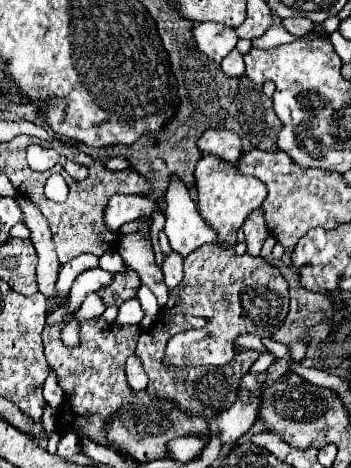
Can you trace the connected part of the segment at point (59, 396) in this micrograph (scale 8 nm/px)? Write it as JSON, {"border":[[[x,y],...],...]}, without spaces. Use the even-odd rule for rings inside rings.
{"border":[[[49,369],[49,376],[43,386],[43,397],[46,403],[56,411],[61,408],[61,404],[63,404],[65,399],[65,394],[59,384],[57,384],[57,378],[51,369]]]}

